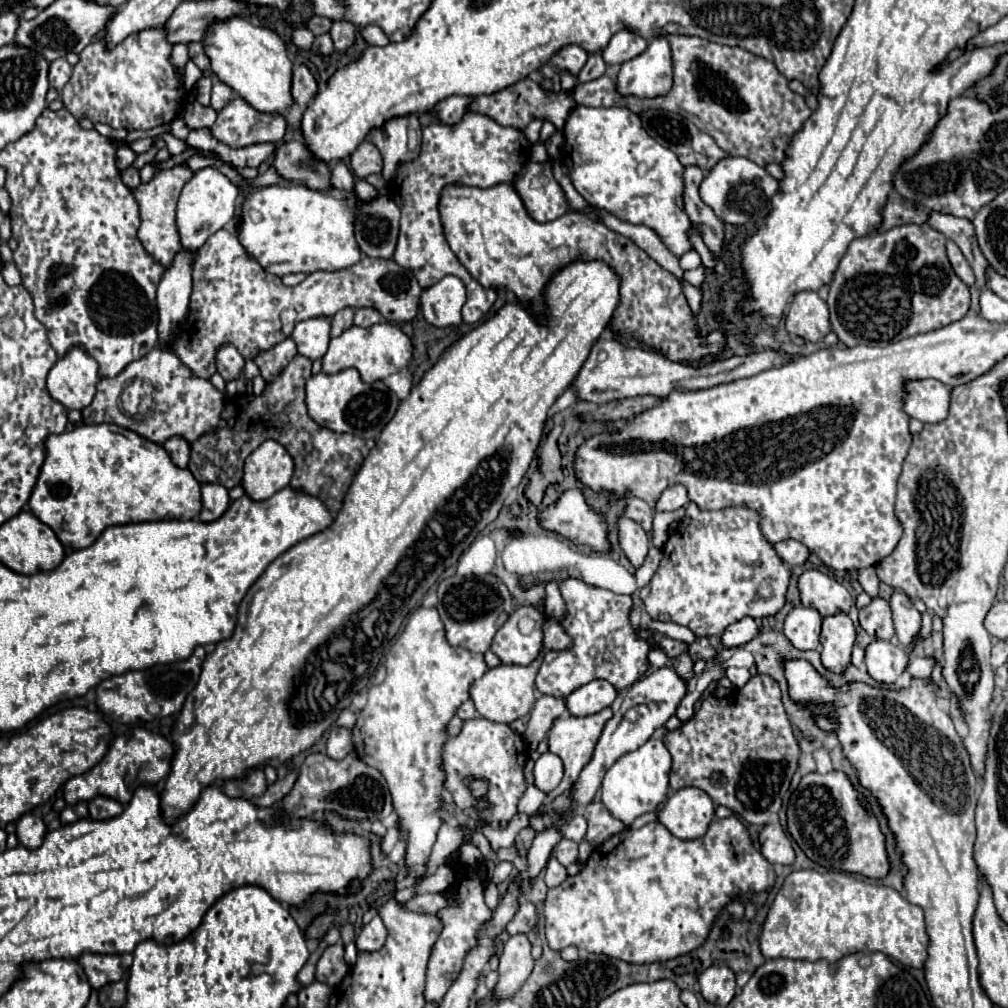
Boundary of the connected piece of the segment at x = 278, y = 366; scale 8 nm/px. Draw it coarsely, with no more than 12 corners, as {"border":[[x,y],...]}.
{"border":[[292,337],[266,351],[258,351],[254,363],[270,381],[296,355]]}

